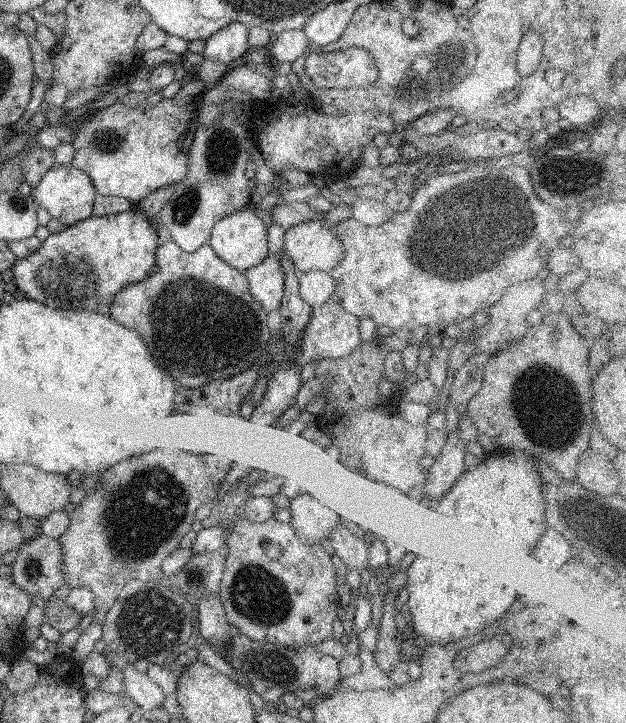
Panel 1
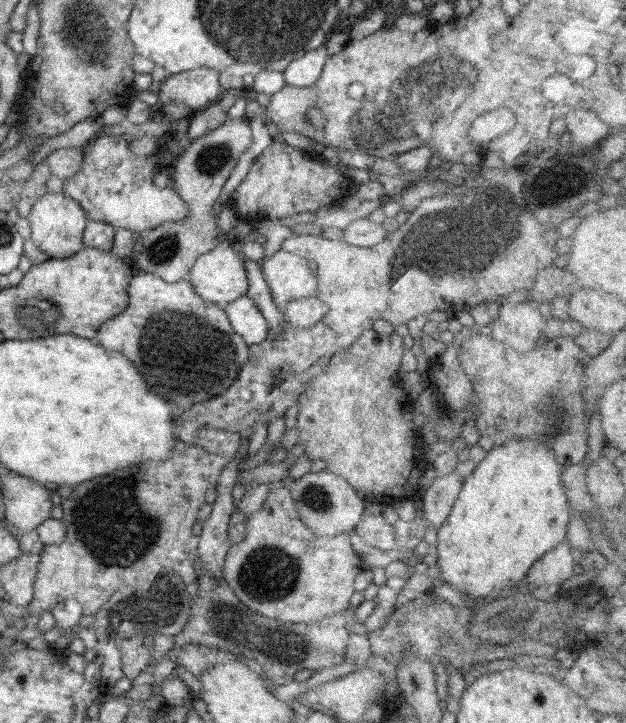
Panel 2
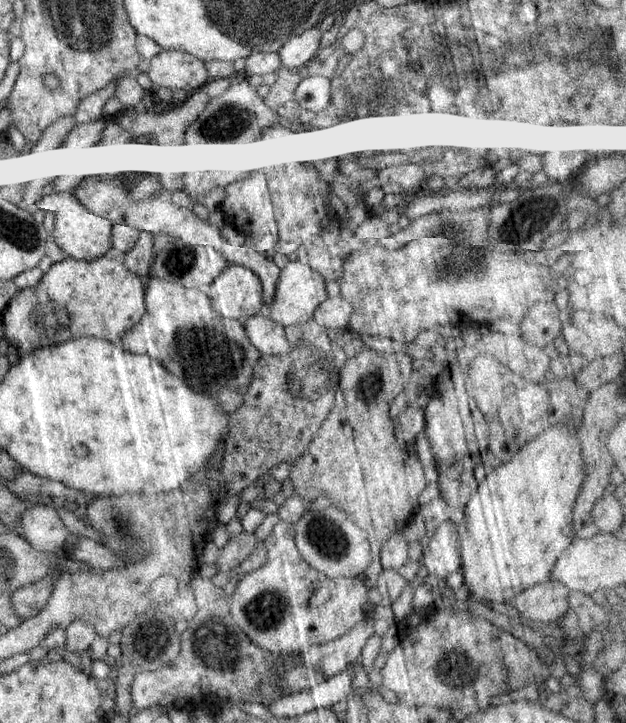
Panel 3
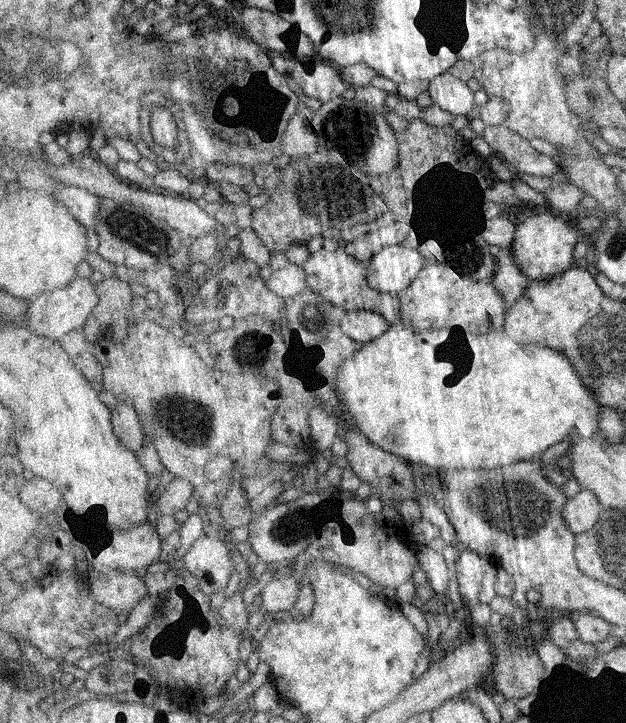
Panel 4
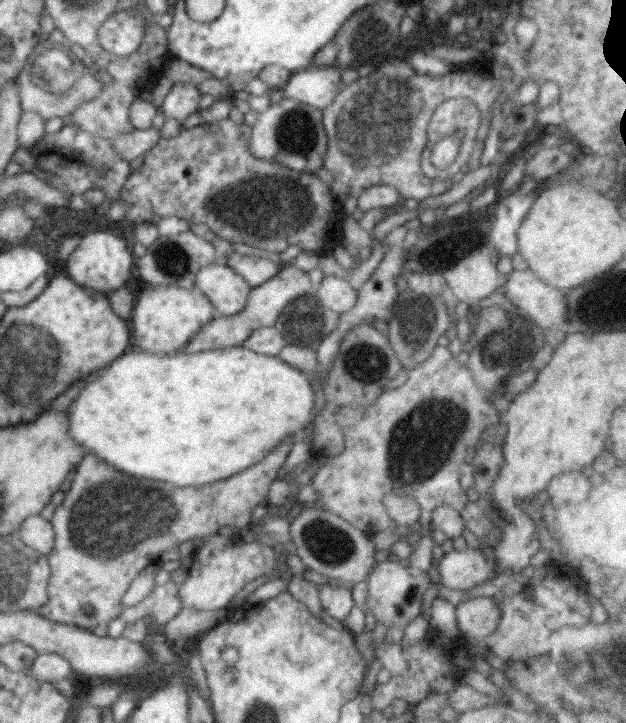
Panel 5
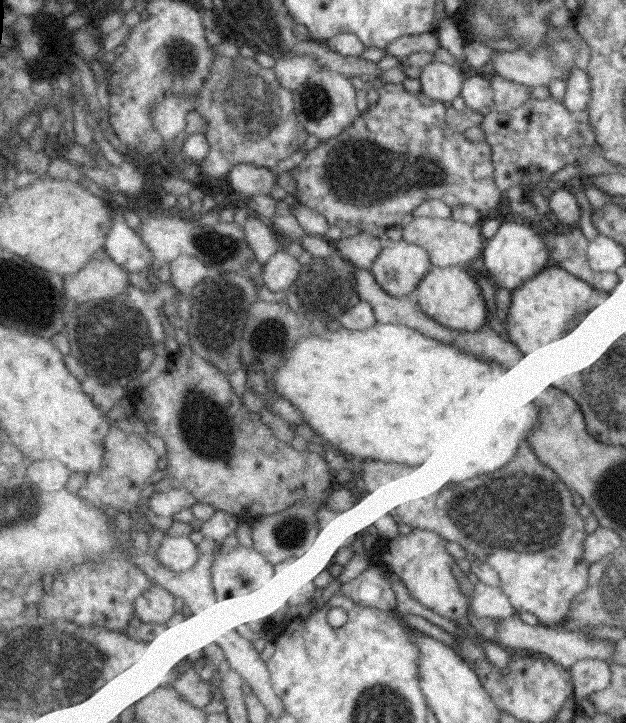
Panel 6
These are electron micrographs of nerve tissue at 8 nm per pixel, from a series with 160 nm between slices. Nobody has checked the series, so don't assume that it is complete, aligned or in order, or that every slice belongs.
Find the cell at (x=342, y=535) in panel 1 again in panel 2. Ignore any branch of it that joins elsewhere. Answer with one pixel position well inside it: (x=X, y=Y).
(x=375, y=532)

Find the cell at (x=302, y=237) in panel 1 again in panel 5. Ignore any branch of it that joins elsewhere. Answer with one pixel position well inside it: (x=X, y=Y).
(x=265, y=302)

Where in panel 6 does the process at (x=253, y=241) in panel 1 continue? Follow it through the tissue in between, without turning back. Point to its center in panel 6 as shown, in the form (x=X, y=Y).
(x=398, y=268)

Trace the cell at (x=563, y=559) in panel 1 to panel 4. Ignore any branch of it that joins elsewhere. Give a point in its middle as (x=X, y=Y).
(x=122, y=591)

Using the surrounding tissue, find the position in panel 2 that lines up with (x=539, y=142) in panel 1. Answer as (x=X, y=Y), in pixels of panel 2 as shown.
(x=543, y=145)

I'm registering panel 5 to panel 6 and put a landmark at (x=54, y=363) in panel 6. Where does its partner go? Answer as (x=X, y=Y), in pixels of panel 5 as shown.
(x=557, y=371)

